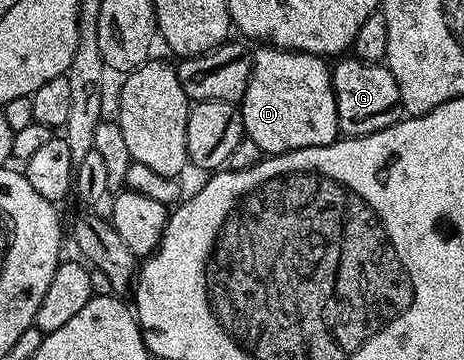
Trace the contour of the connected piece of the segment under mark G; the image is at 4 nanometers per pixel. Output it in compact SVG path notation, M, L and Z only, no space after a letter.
M343 57L336 63L339 64L331 67L331 84L337 101L339 130L344 136L354 137L377 133L399 122L401 104L397 81L386 65L366 63L354 57Z

